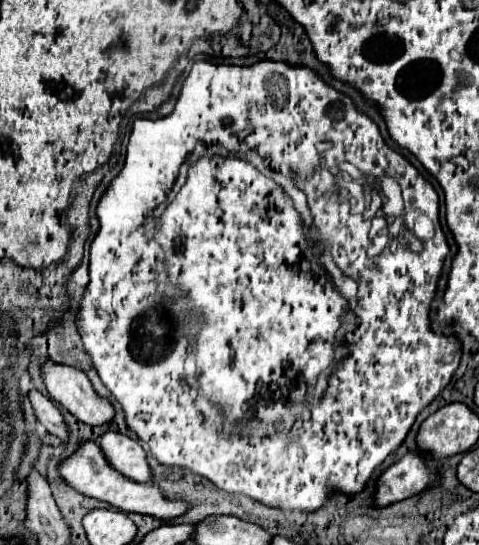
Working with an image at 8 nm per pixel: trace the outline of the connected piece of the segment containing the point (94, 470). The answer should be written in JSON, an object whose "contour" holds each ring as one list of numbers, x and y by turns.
{"contour":[[80,441,78,449,70,457,66,457,58,463,58,473,70,487,78,489,80,493,94,497,94,499,100,499,100,501,106,501,112,507,118,507,122,511,148,513,148,515,154,515,160,519,172,519,176,515,182,515,188,509,188,505,184,501,168,501,156,485,136,483,136,481,130,481,130,479,122,477,120,473,116,473,108,465,102,449,94,441]]}

